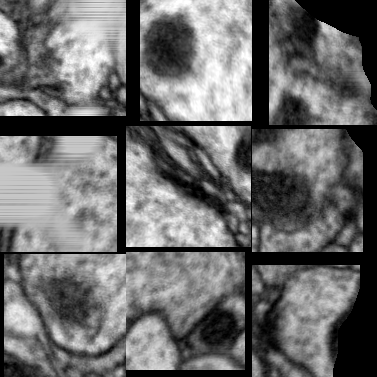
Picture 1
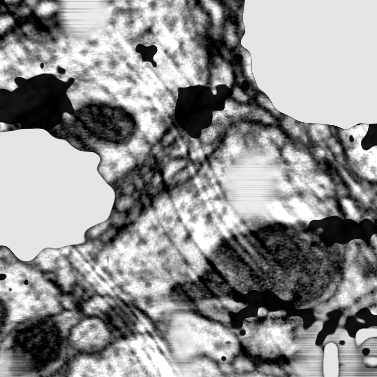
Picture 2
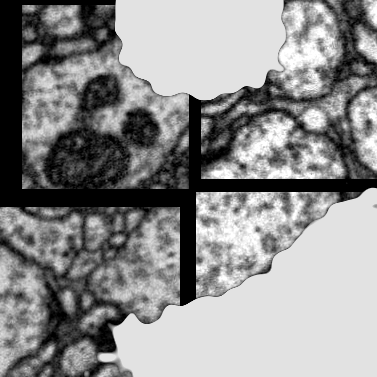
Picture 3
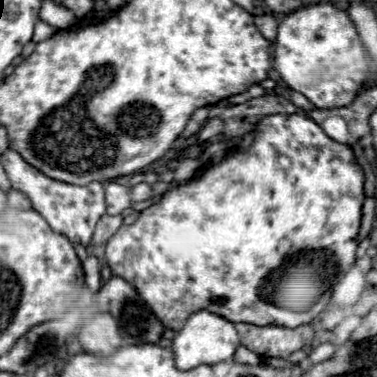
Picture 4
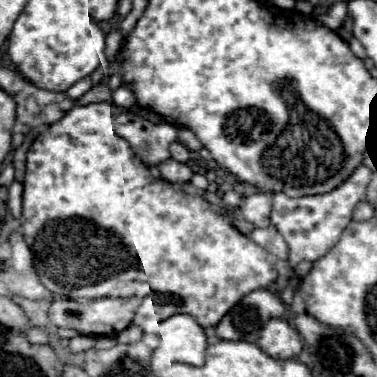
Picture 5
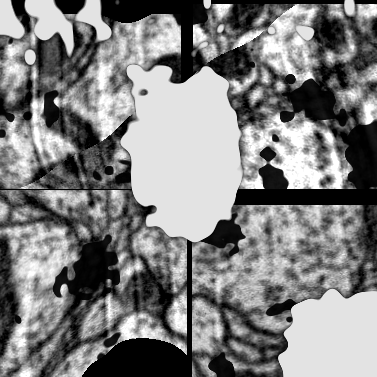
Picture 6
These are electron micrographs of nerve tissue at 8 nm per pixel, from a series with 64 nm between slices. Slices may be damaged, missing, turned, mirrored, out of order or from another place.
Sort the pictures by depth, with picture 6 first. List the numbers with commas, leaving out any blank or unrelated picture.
6, 1, 3, 4, 5, 2

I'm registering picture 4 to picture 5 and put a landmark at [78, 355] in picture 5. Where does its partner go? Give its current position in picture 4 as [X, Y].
[293, 376]

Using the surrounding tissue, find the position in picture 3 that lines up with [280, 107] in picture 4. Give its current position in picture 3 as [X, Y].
[258, 110]

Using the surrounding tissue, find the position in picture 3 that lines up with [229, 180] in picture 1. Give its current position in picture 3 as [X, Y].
[163, 154]

